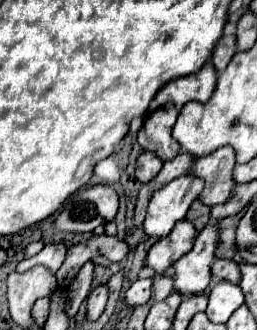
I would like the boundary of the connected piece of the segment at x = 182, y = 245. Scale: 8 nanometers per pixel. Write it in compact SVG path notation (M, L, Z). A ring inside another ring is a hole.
M187 219L177 221L173 231L151 247L145 265L153 267L155 273L165 273L177 259L181 259L181 255L189 253L195 239L197 239L197 231L193 223Z

